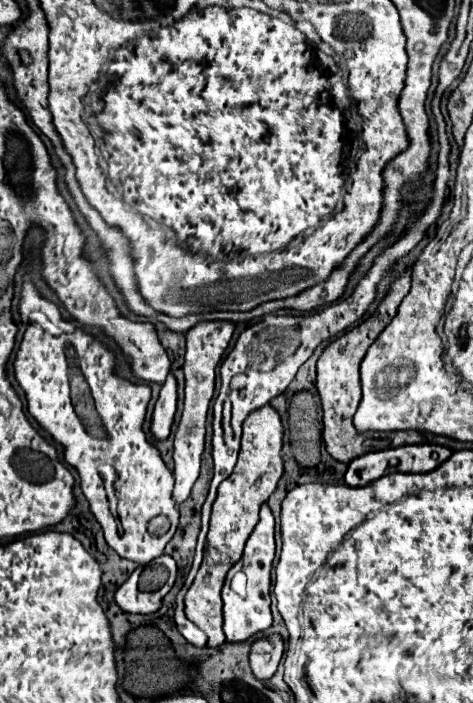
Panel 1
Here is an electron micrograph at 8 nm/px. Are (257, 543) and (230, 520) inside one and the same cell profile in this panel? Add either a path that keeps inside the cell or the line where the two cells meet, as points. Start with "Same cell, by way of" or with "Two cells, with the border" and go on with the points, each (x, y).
Two cells, with the border (223, 615), (221, 589), (223, 588), (227, 573), (242, 557), (246, 542), (259, 520), (261, 505), (267, 503)

